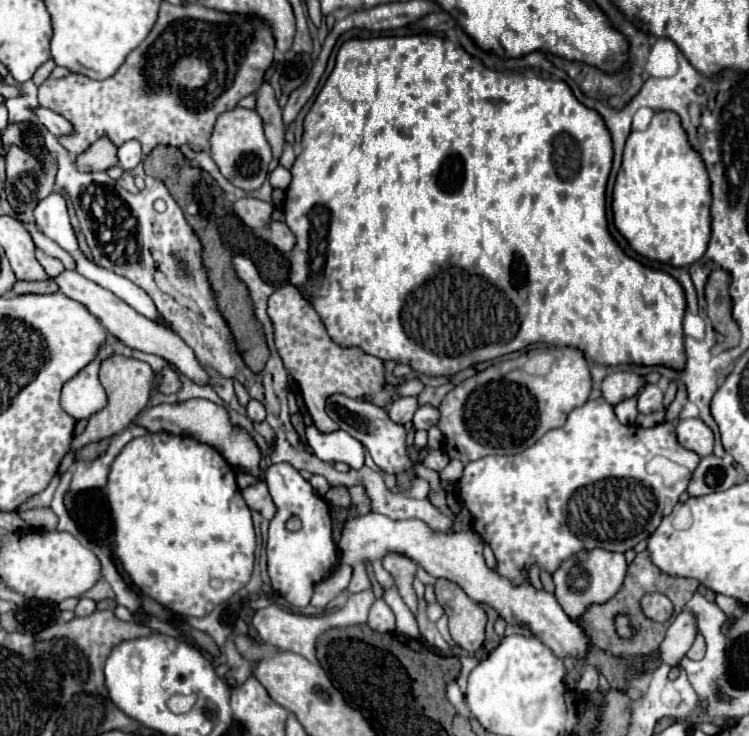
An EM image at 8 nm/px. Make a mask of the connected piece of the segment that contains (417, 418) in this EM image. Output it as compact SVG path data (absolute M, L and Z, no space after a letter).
M420 406L412 418L412 424L416 430L428 430L438 422L438 410L434 406Z

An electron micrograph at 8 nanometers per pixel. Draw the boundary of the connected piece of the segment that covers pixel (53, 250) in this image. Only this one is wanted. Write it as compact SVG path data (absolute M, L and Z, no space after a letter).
M34 222L23 223L24 227L31 234L34 244L37 248L44 251L47 255L58 258L62 261L65 269L75 270L76 264L73 258L55 242L46 237L36 227Z

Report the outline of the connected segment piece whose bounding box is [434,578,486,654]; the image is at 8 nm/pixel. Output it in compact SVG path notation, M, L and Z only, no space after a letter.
M438 578L434 584L436 602L444 608L450 620L450 636L452 640L466 652L474 654L484 644L484 624L486 614L484 610L470 600L464 590L444 578Z

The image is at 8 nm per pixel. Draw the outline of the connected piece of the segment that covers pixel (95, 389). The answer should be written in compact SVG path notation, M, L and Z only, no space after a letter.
M108 334L104 348L96 354L96 358L84 366L74 378L70 378L62 388L62 408L76 420L88 420L92 414L100 412L106 404L106 392L98 382L100 364L114 354L116 336Z

